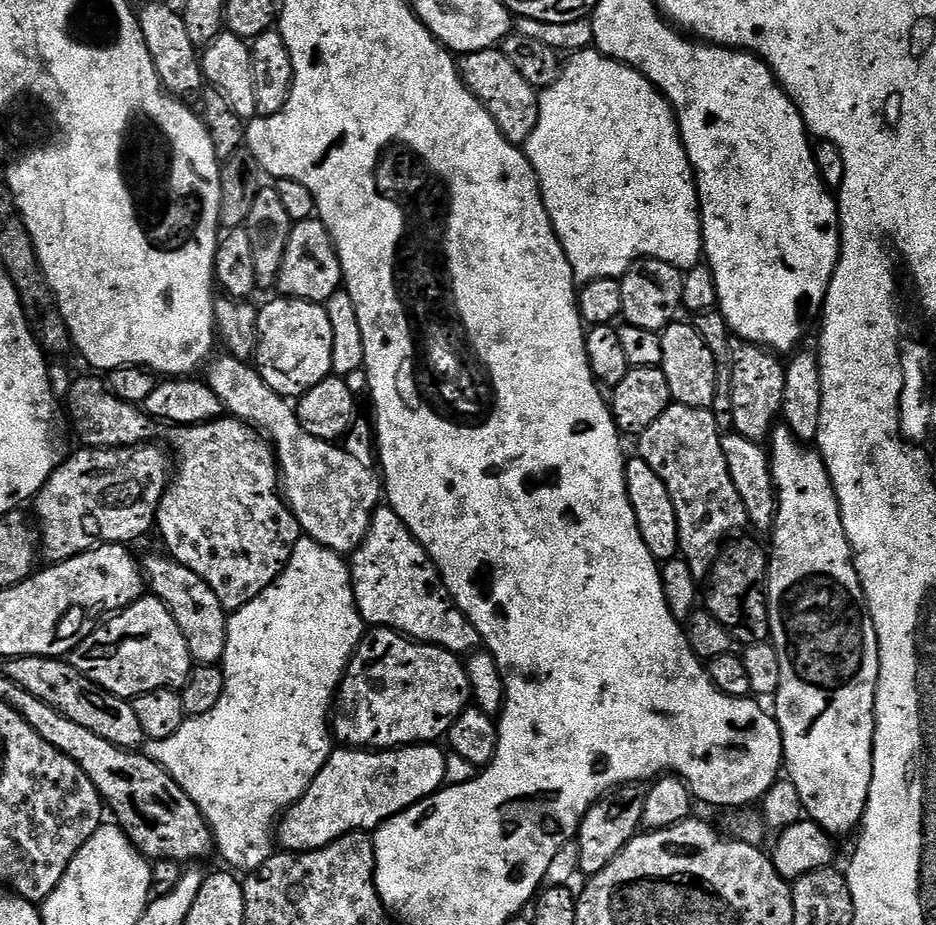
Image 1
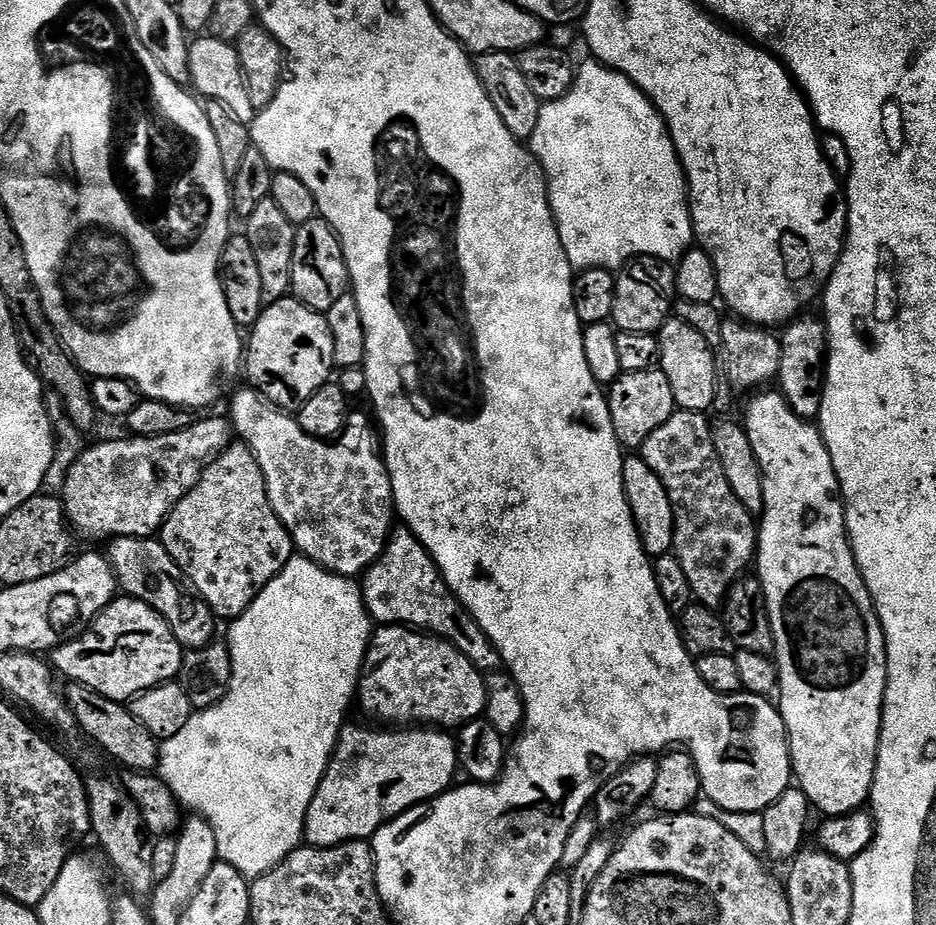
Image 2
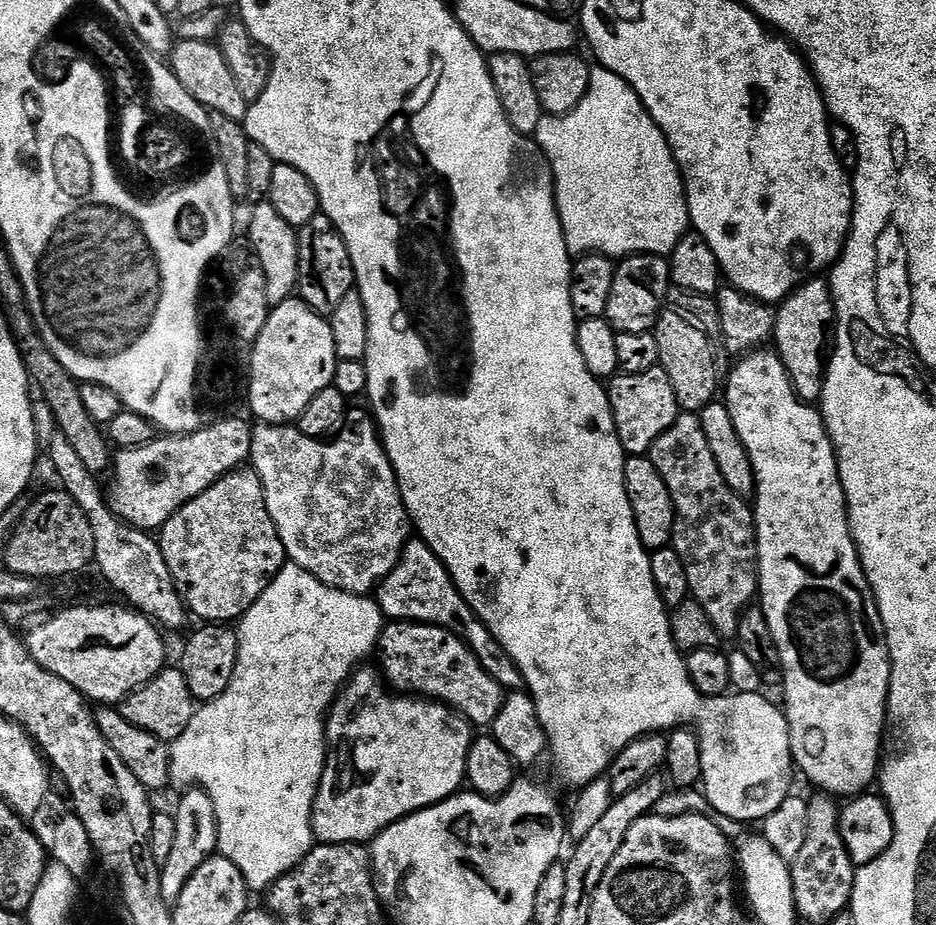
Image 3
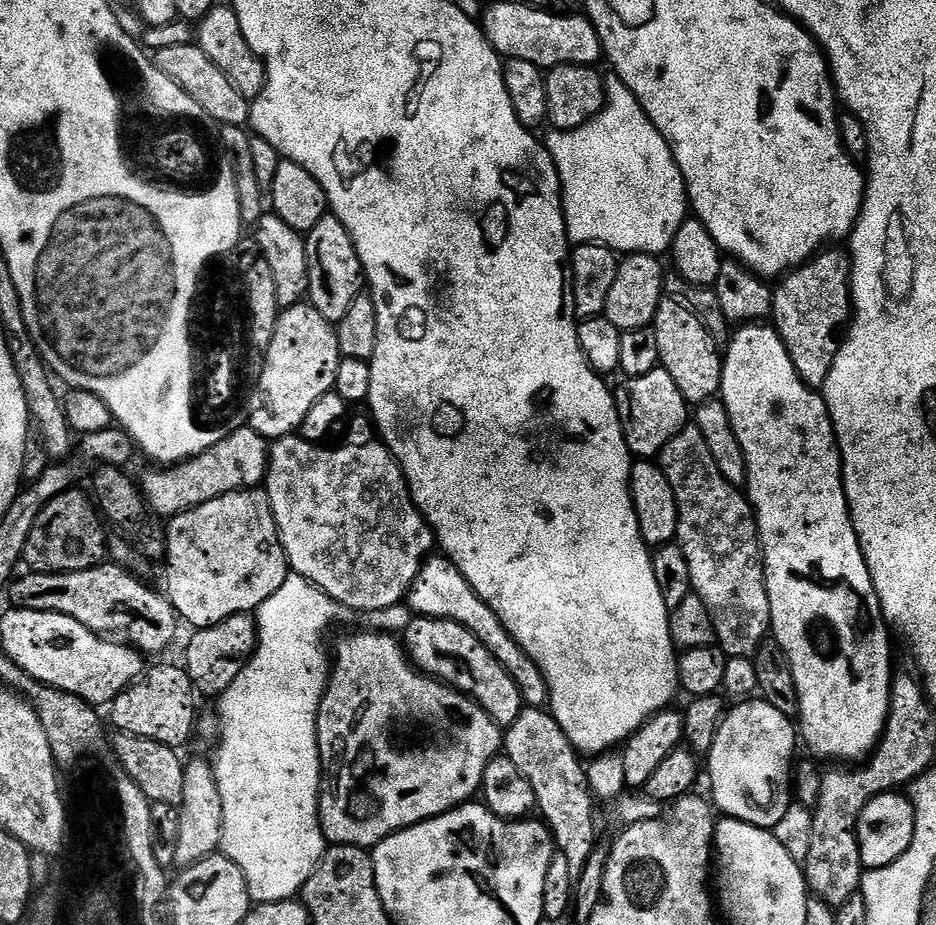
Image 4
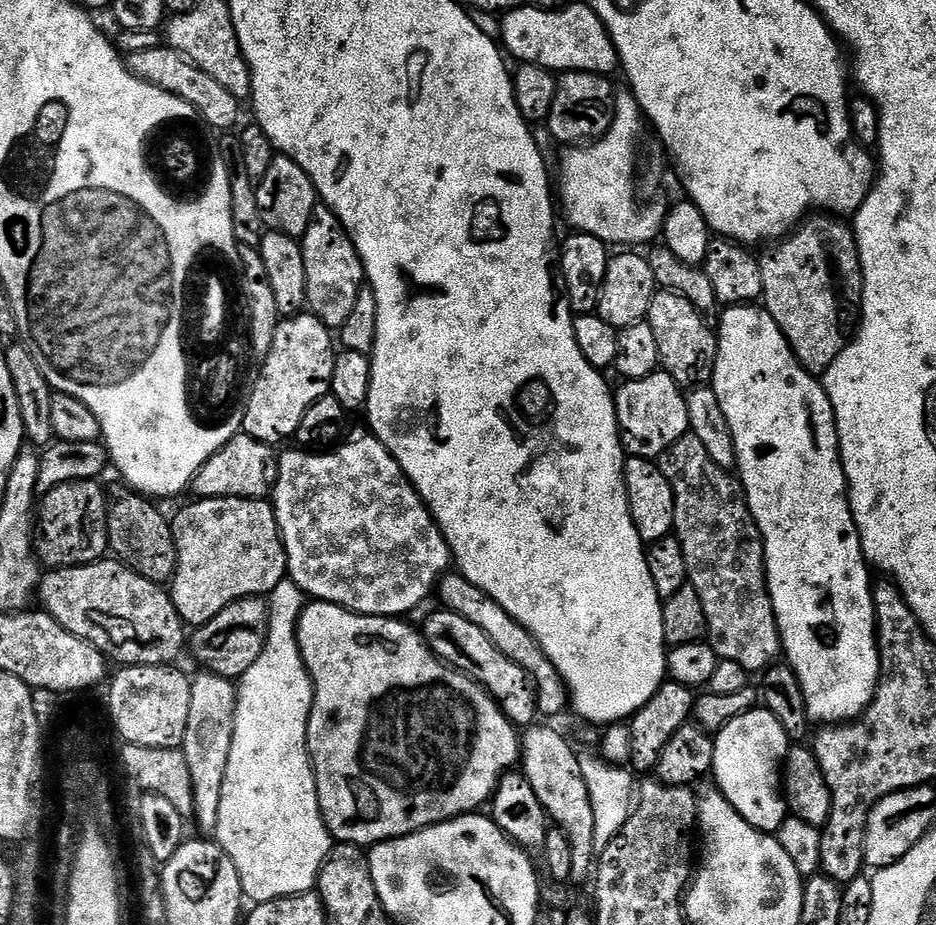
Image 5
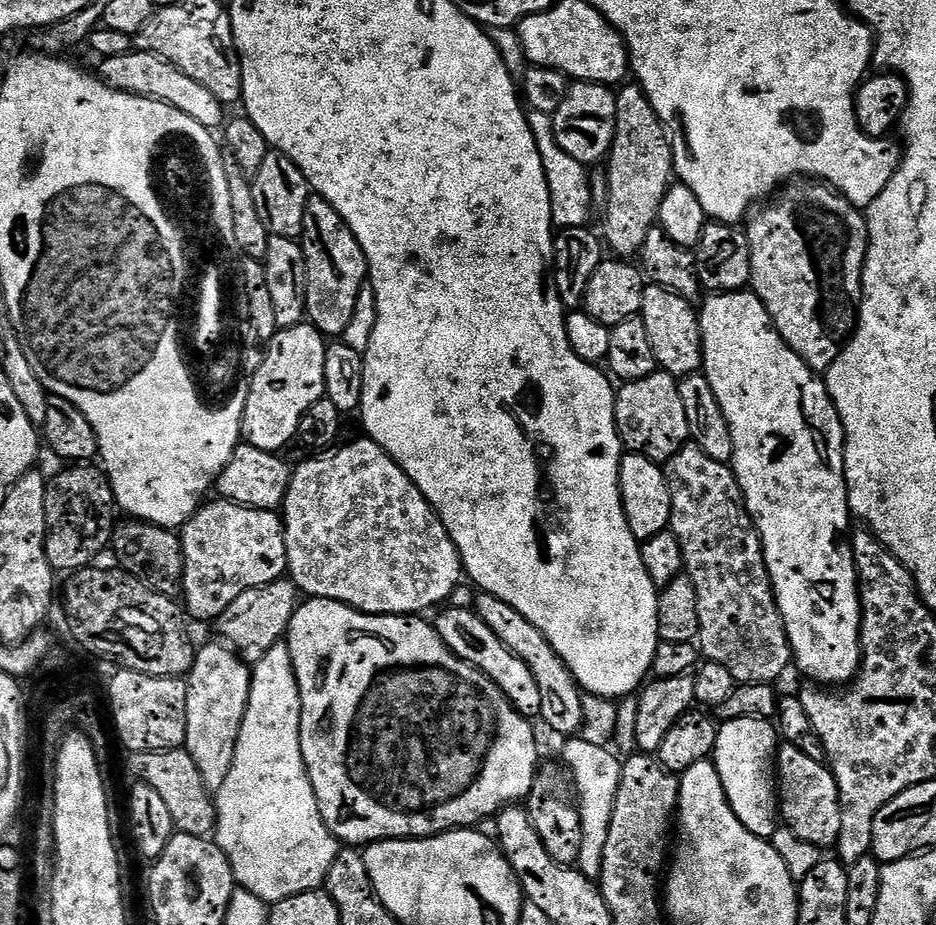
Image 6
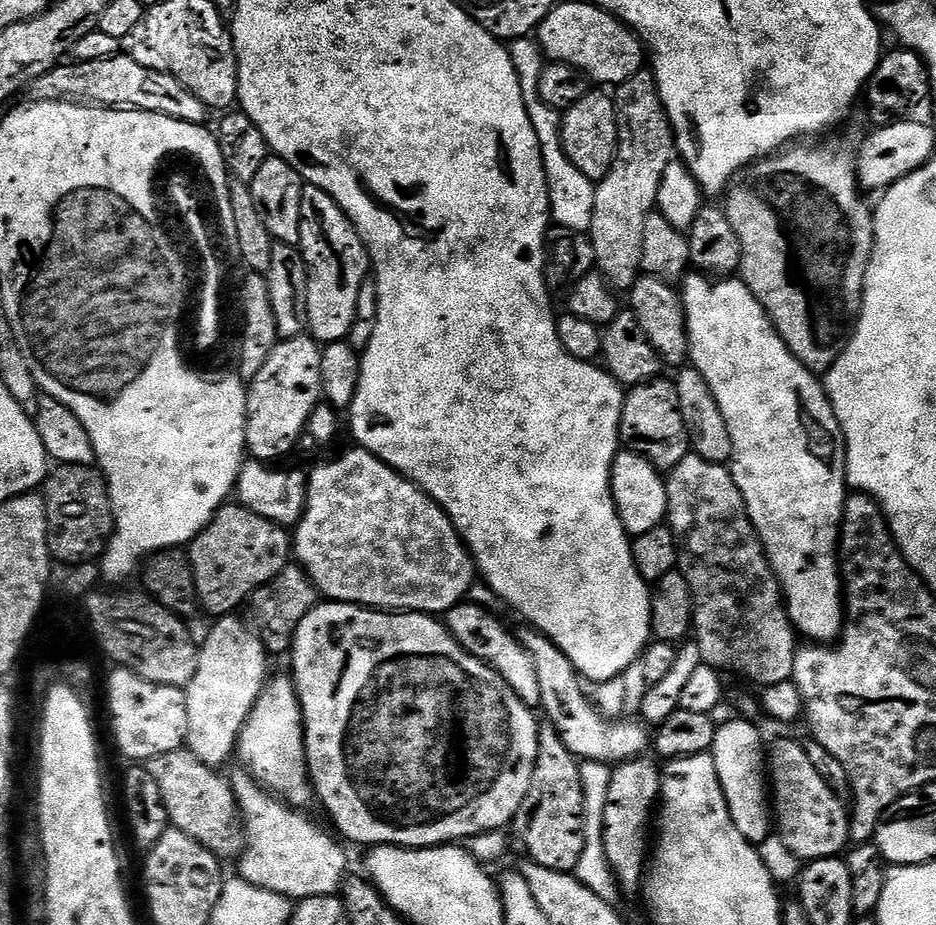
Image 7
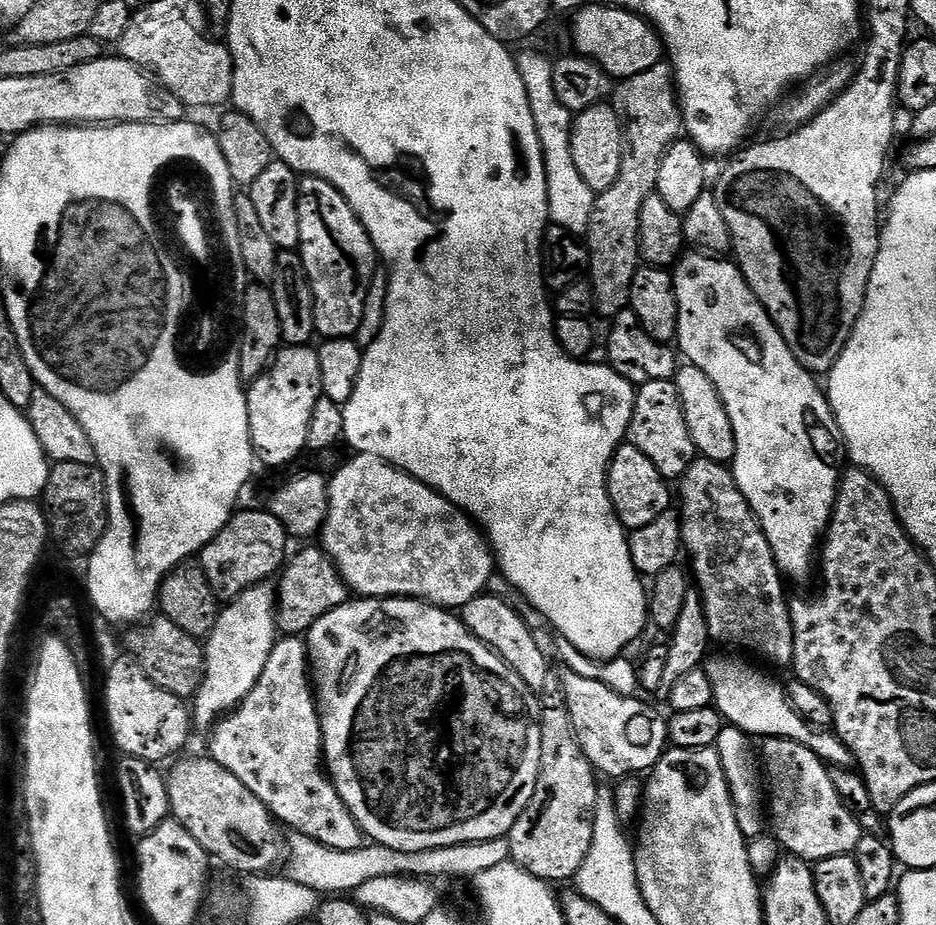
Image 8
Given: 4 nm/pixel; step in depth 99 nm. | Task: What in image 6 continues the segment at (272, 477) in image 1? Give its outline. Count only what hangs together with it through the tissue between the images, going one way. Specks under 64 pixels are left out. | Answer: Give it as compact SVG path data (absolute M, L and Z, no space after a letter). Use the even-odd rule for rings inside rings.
M216 498L213 504L207 504L197 508L196 515L184 523L179 533L184 547L182 604L189 617L192 615L196 620L216 622L227 612L230 602L234 602L238 594L246 594L246 590L266 586L288 572L288 547L284 537L284 521L275 511L247 508L223 498Z

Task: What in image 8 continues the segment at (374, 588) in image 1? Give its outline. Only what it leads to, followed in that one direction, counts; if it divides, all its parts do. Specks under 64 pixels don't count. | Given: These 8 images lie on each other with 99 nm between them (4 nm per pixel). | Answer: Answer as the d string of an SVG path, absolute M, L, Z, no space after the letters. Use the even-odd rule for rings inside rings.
M569 670L558 676L560 689L564 692L570 722L586 758L601 777L632 778L636 772L647 773L659 762L668 744L668 725L639 698L620 696L608 685Z

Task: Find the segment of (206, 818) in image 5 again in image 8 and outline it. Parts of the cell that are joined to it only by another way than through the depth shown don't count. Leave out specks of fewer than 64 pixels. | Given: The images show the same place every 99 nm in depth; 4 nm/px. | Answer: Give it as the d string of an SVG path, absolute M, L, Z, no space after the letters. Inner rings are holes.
M265 582L246 589L220 611L215 628L204 644L204 676L192 700L193 725L199 730L211 729L254 688L266 666L266 658L278 639L275 583Z

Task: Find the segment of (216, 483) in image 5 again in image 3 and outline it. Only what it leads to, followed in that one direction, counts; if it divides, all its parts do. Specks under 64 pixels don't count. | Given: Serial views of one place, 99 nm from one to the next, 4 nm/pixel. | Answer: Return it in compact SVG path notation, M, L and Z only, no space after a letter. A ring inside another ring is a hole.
M221 418L191 434L168 434L141 448L117 451L116 481L106 488L112 513L136 528L158 530L186 502L210 490L223 476L245 467L252 458L254 428L236 419Z

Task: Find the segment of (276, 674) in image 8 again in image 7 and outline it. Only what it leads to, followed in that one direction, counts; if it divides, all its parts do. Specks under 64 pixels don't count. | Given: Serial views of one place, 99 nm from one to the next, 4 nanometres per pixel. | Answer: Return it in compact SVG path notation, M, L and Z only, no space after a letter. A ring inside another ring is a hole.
M291 675L269 679L244 728L240 731L238 760L245 764L253 780L264 785L289 806L304 806L314 800L310 783L310 765L304 749L304 710L300 707L300 695Z

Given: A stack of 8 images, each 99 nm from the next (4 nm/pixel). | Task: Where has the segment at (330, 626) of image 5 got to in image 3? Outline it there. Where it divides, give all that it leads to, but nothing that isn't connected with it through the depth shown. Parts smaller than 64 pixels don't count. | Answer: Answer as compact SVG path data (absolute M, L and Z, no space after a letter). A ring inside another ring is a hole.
M368 666L361 667L358 674L353 675L349 683L345 684L340 695L336 698L334 707L326 717L326 763L324 773L320 779L320 788L316 792L316 801L312 807L312 835L320 844L363 844L376 839L381 832L387 830L391 824L398 822L403 816L412 812L420 812L431 804L440 804L444 800L457 795L458 789L466 780L466 758L472 749L474 739L473 725L467 723L463 716L457 714L447 706L441 706L431 698L408 698L412 700L392 700L388 692L384 692L383 683L376 684L376 676Z

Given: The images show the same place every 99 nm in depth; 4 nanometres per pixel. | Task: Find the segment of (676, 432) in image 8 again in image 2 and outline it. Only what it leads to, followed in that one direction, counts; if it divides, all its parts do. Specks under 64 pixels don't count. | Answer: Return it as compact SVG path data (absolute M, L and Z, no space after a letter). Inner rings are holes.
M661 368L638 370L637 372L621 372L618 379L607 389L610 422L614 422L614 434L620 447L625 450L639 450L646 438L662 426L677 411L674 402L674 390L670 390L670 381Z

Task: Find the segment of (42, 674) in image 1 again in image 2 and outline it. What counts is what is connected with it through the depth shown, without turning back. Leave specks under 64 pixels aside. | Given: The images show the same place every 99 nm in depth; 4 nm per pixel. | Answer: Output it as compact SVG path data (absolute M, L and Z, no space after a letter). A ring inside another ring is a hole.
M69 683L67 687L63 689L64 698L83 735L88 735L98 747L104 748L105 754L113 756L122 767L128 768L124 770L129 773L152 774L159 769L160 744L154 734L150 734L150 730L146 730L146 726L142 726L138 718L134 718L131 707L125 706L121 701L106 698L81 684Z

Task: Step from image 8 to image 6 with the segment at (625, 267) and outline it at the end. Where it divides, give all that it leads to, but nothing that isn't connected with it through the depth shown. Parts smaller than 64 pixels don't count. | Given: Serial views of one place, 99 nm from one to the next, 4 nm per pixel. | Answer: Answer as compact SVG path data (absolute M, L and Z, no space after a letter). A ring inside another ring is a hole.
M628 82L622 90L616 92L616 133L612 150L606 157L608 164L608 209L604 212L604 232L602 240L617 257L632 258L639 253L646 242L646 234L660 219L662 198L666 198L668 189L674 180L672 166L672 142L664 123L658 118L654 106L646 98L644 89L639 83Z

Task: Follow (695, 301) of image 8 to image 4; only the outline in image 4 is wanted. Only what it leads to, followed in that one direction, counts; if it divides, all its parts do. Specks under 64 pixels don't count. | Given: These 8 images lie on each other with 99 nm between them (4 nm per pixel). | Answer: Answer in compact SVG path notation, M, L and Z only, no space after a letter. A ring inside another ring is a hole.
M753 322L737 327L731 333L722 356L722 386L719 399L723 400L730 414L730 422L734 426L734 434L738 434L738 442L744 451L748 479L746 495L752 502L756 514L756 527L760 529L760 542L764 549L764 577L766 590L770 598L770 618L772 619L771 635L790 662L790 670L794 670L794 682L798 686L798 702L800 715L798 728L802 733L802 744L813 752L817 761L828 762L860 762L875 748L884 732L884 723L888 720L888 707L892 701L892 640L888 637L889 625L884 619L884 611L880 608L880 599L874 590L874 582L870 578L870 570L866 566L866 558L860 549L858 534L852 525L852 515L848 509L848 499L844 493L844 466L840 462L840 445L836 443L836 431L828 413L828 403L817 389L810 387L794 370L794 362L790 362L790 354L777 334L775 327L764 322Z

